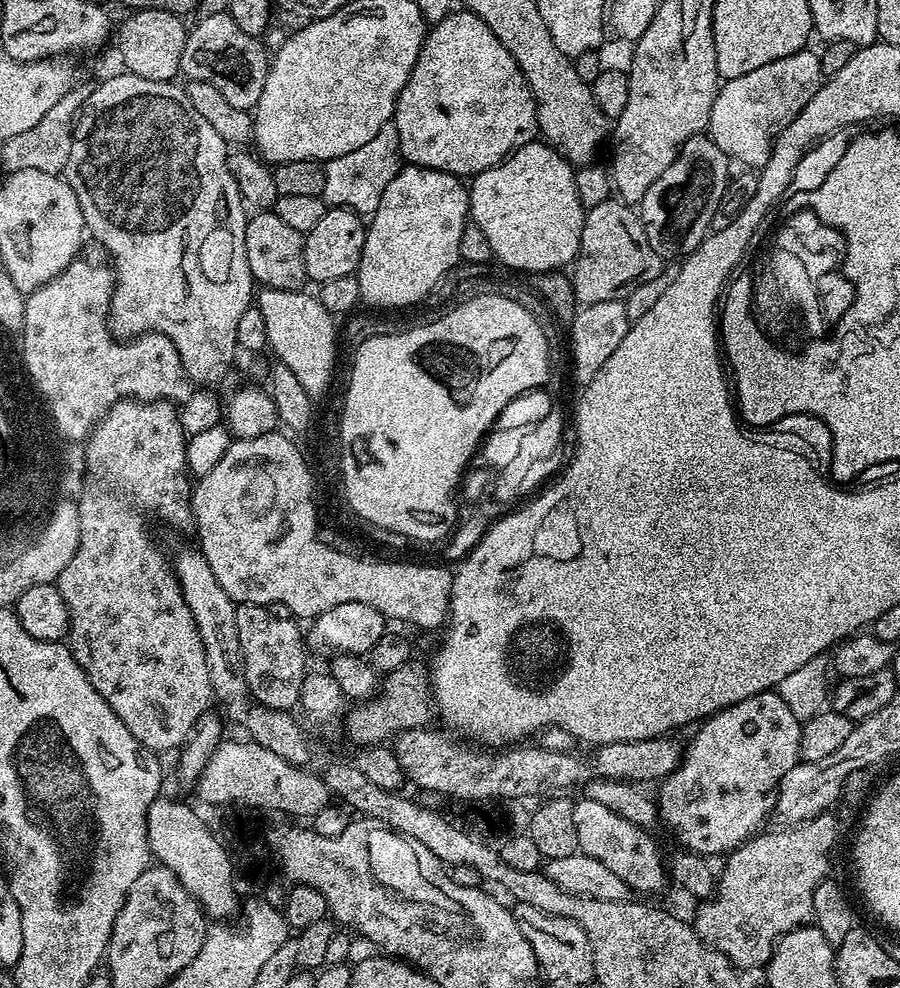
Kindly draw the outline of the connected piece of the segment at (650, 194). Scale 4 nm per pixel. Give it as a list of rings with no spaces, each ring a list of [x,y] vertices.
[[[692,136],[680,148],[674,162],[666,166],[666,174],[646,190],[638,205],[638,215],[646,237],[660,256],[683,258],[704,241],[712,226],[714,210],[718,210],[718,202],[730,179],[728,167],[728,157],[718,150],[711,136]]]

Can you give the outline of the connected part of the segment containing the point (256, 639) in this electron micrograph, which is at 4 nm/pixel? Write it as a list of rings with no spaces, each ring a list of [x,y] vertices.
[[[241,604],[238,614],[238,642],[246,666],[246,682],[252,699],[276,712],[292,710],[300,703],[305,673],[309,671],[306,632],[295,619],[274,618],[263,604]]]

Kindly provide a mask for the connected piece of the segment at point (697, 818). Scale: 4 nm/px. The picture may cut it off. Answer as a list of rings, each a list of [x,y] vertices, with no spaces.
[[[773,690],[771,692],[760,692],[758,695],[746,698],[734,706],[722,709],[721,712],[714,713],[713,716],[709,716],[707,720],[703,721],[703,723],[695,729],[695,731],[697,730],[696,737],[694,737],[689,744],[686,744],[686,747],[683,749],[678,774],[666,776],[662,781],[663,791],[665,788],[670,795],[680,796],[680,840],[684,843],[682,845],[687,851],[699,853],[700,856],[705,858],[713,858],[712,856],[720,855],[720,857],[723,857],[725,854],[733,852],[735,848],[741,848],[746,841],[752,839],[753,836],[757,835],[757,833],[765,827],[764,819],[766,819],[767,816],[771,817],[773,815],[776,807],[776,791],[780,788],[780,783],[786,774],[786,770],[790,770],[801,761],[801,727],[802,721],[790,712],[790,707],[782,700],[778,692]]]

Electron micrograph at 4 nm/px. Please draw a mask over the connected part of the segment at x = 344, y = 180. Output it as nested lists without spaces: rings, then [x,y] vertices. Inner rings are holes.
[[[389,122],[382,126],[382,130],[378,130],[378,134],[374,134],[374,138],[370,138],[370,142],[358,146],[358,150],[350,150],[350,154],[342,154],[324,164],[324,203],[334,208],[348,208],[351,212],[371,214],[378,210],[378,202],[382,202],[386,186],[394,182],[401,167],[398,130],[395,123]]]

